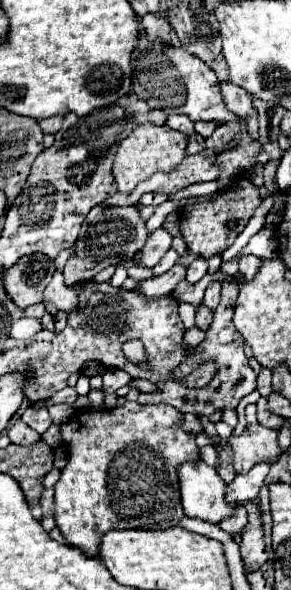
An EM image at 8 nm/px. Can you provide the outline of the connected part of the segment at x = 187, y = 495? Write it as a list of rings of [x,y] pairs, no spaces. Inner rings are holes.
[[[181,463],[179,465],[181,503],[187,517],[219,523],[219,519],[231,515],[237,505],[225,501],[225,483],[215,475],[215,467],[207,463]]]

